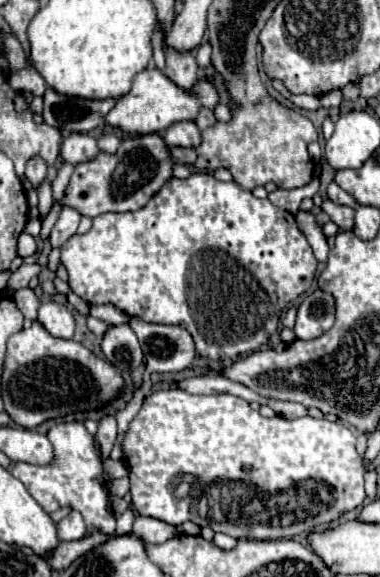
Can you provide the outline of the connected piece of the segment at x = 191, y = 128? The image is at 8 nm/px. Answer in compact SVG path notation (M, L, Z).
M185 120L185 122L177 122L177 124L169 126L165 130L163 138L169 146L197 148L201 144L201 130L197 128L197 124L193 120Z

